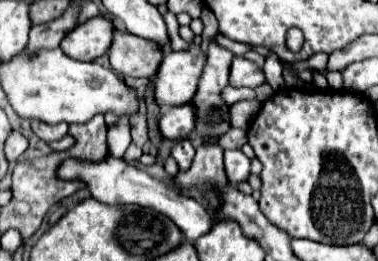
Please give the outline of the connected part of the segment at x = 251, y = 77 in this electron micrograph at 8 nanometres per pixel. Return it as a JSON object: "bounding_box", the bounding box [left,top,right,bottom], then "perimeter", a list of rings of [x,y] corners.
{"bounding_box":[230,56,264,88],"perimeter":[[[236,56],[232,60],[232,68],[230,68],[230,86],[256,88],[260,84],[264,84],[262,70],[254,62],[250,62],[242,56]]]}

